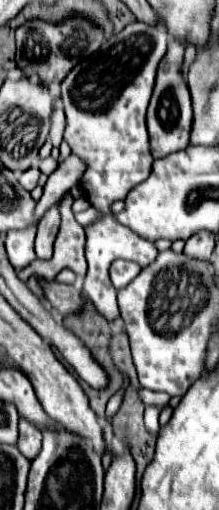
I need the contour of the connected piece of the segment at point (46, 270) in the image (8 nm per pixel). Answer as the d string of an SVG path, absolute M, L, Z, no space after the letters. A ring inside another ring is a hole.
M67 192L60 205L60 230L54 242L52 260L46 260L42 264L30 264L17 272L18 278L26 282L33 274L45 278L48 282L56 278L56 274L62 268L69 268L78 276L86 274L84 228L76 222L72 211L73 197Z

